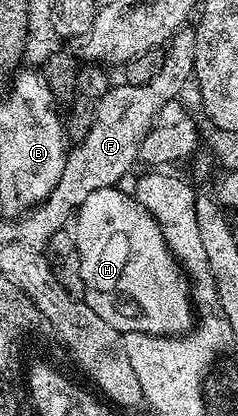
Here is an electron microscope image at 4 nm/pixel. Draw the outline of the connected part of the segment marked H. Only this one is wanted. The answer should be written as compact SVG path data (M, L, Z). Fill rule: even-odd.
M111 187L107 189L95 190L85 199L77 212L73 216L73 235L77 242L77 276L83 279L82 299L86 300L87 305L97 314L97 318L105 318L105 322L109 322L109 326L116 328L119 333L126 334L130 332L146 332L154 337L173 337L177 331L181 330L185 334L190 333L193 328L193 301L191 299L192 281L186 272L179 267L179 263L175 261L175 255L167 248L165 238L161 234L161 226L153 218L153 214L149 214L140 206L139 201L129 192L122 192L119 187Z

